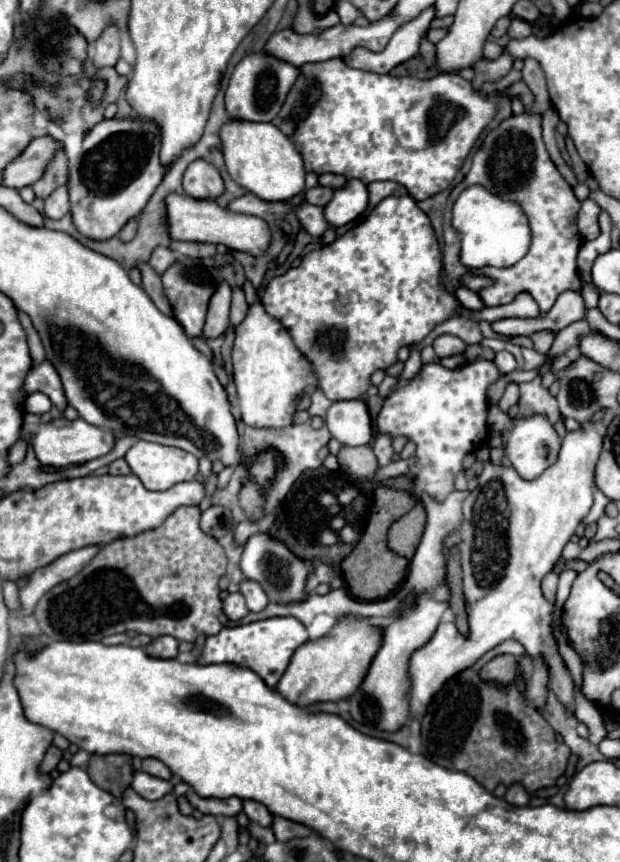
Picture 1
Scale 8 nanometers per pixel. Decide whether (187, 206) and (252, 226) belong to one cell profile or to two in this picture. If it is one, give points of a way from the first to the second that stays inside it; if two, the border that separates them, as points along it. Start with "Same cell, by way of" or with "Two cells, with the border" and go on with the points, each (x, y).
Same cell, by way of (220, 214)

